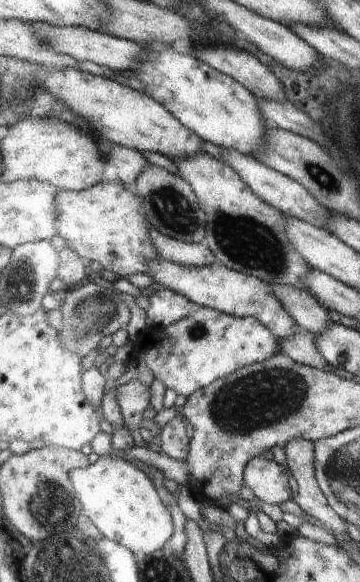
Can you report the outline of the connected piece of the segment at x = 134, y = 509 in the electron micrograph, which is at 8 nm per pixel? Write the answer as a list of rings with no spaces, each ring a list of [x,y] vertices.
[[[106,455],[91,467],[75,469],[72,477],[82,514],[105,538],[125,546],[136,555],[149,555],[159,551],[174,536],[173,517],[163,504],[154,482],[132,462]]]

